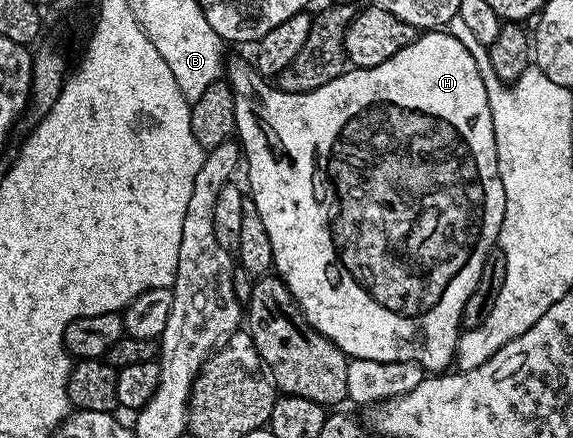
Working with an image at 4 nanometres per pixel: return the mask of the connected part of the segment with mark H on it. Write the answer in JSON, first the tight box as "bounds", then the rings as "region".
{"bounds":[224,29,504,372],"region":[[[441,29],[422,32],[412,44],[400,48],[396,56],[384,60],[384,64],[347,69],[340,77],[307,94],[284,92],[263,78],[247,59],[246,62],[242,58],[227,61],[224,78],[234,93],[234,129],[244,155],[246,178],[250,181],[248,194],[254,199],[256,212],[260,212],[260,220],[264,220],[264,228],[268,228],[277,277],[290,289],[308,324],[332,340],[336,348],[346,353],[347,359],[415,362],[426,372],[445,371],[449,367],[446,365],[454,362],[464,304],[468,304],[468,296],[472,296],[476,280],[480,280],[488,252],[495,249],[504,220],[504,184],[498,171],[492,112],[472,52],[449,32]]]}

